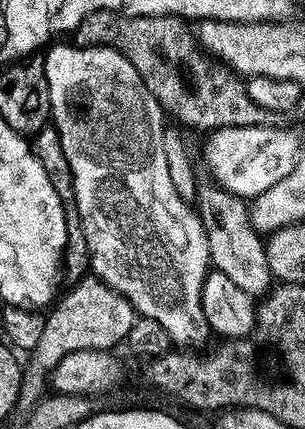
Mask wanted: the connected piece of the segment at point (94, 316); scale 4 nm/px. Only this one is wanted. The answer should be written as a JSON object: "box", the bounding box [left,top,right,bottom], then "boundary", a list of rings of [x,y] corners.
{"box":[19,275,136,407],"boundary":[[[87,275],[71,289],[74,290],[62,302],[59,300],[49,310],[51,313],[45,314],[46,322],[44,332],[40,334],[40,343],[36,343],[36,347],[28,353],[30,366],[25,366],[22,375],[19,406],[33,407],[37,401],[42,400],[48,389],[48,374],[70,352],[81,349],[113,350],[113,345],[121,346],[128,331],[132,331],[136,316],[132,303],[124,299],[124,295],[105,285],[98,277]]]}

